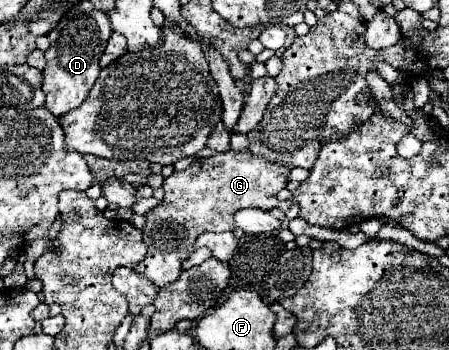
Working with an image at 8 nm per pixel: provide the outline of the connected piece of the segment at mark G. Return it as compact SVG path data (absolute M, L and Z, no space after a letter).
M221 152L209 158L195 158L189 168L173 172L169 178L163 182L165 198L163 204L155 206L151 212L145 214L145 228L143 228L143 242L147 244L147 256L143 262L135 266L135 270L141 276L151 278L159 288L175 282L181 272L183 260L195 250L195 240L199 234L207 230L223 232L223 230L233 230L235 220L233 214L241 208L261 208L261 210L271 210L279 204L277 192L283 190L289 184L289 172L291 166L281 166L271 160L265 160L263 156L253 156L253 152Z

